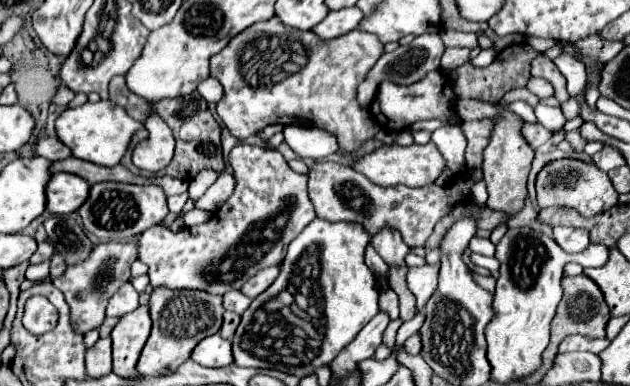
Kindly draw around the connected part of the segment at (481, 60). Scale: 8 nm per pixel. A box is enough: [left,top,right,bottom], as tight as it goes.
[472,48,498,66]

